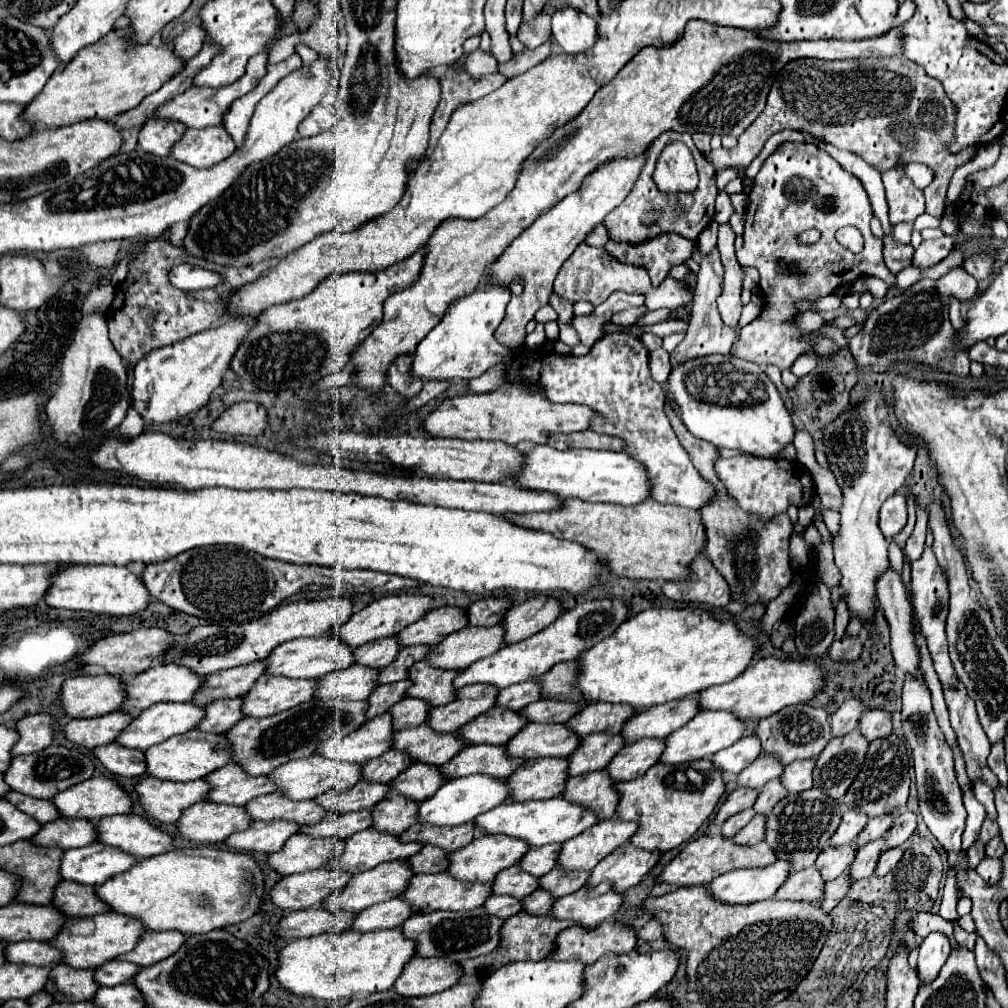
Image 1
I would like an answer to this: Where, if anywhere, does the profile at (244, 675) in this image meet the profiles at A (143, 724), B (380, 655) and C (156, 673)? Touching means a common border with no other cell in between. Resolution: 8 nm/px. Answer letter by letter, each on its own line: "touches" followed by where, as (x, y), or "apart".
A: touches (198, 704)
B: apart
C: touches (199, 689)

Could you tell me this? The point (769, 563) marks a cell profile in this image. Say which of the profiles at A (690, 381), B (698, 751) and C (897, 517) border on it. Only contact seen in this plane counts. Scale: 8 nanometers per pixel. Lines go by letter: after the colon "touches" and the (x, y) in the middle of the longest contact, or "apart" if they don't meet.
A: touches (689, 430)
B: apart
C: apart

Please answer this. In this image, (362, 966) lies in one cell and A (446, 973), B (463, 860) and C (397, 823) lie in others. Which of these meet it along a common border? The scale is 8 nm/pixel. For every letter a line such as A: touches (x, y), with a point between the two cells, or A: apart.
A: touches (402, 970)
B: apart
C: apart

